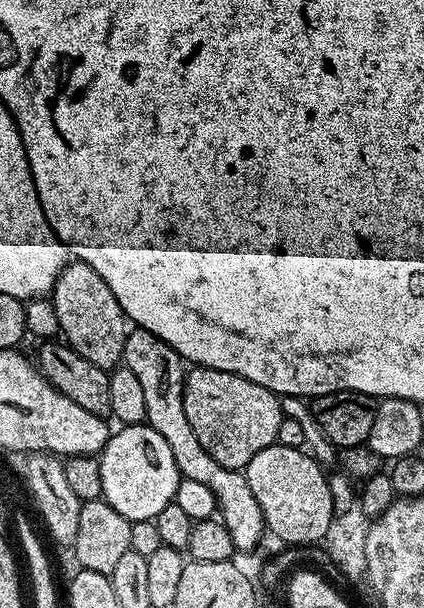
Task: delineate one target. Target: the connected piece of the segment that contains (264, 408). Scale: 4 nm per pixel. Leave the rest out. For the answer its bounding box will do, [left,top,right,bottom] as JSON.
[183,367,283,470]

